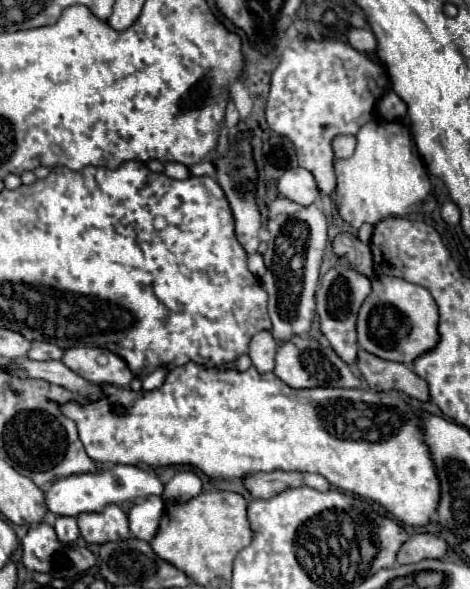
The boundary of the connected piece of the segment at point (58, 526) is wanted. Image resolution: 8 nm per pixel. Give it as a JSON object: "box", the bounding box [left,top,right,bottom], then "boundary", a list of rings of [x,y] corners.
{"box":[55,517,79,543],"boundary":[[[57,517],[55,519],[55,531],[59,541],[63,543],[73,543],[79,537],[79,527],[75,517]]]}

